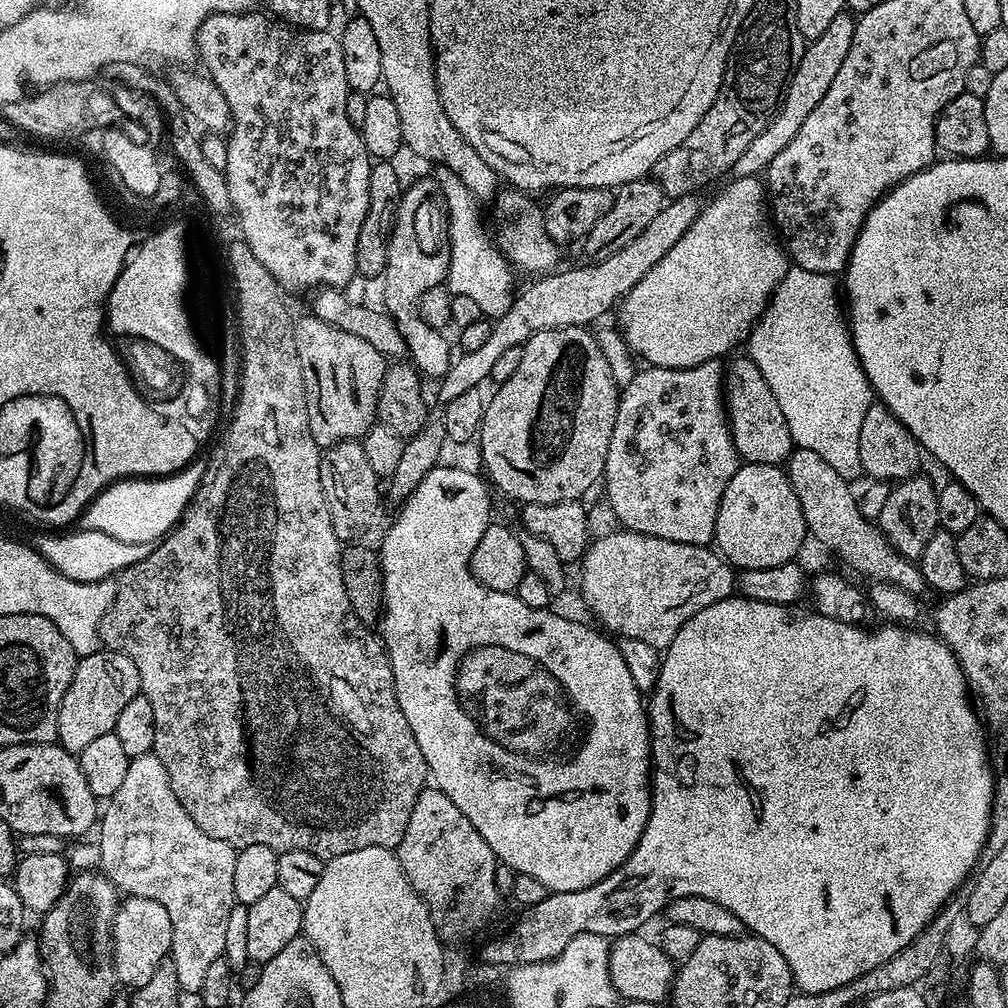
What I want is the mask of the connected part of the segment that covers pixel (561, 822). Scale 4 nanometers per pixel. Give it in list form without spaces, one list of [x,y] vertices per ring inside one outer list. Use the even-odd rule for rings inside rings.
[[[444,467],[432,468],[430,474],[426,474],[426,478],[422,478],[422,482],[418,482],[416,487],[404,497],[399,505],[399,508],[401,507],[400,513],[393,518],[392,525],[385,530],[384,541],[378,544],[380,569],[384,575],[384,611],[378,621],[378,632],[384,641],[384,650],[388,654],[388,661],[394,674],[398,706],[402,710],[402,714],[406,714],[406,722],[410,722],[410,730],[414,730],[414,738],[422,750],[435,787],[441,788],[446,794],[446,798],[450,798],[450,802],[454,802],[454,806],[458,806],[458,810],[462,810],[462,814],[466,814],[466,818],[470,818],[470,822],[478,830],[478,834],[482,834],[482,838],[486,838],[486,846],[490,846],[490,850],[499,863],[510,866],[519,875],[538,878],[538,882],[542,882],[542,886],[546,886],[549,893],[586,890],[586,886],[594,886],[594,882],[602,882],[602,878],[606,878],[614,870],[618,870],[618,866],[622,866],[626,862],[626,858],[630,858],[634,846],[638,846],[638,838],[642,838],[642,830],[646,826],[648,815],[652,809],[652,786],[650,783],[652,739],[648,729],[648,710],[645,697],[638,690],[638,686],[634,686],[634,678],[630,678],[630,666],[626,666],[625,660],[622,659],[619,643],[615,639],[609,638],[603,631],[600,631],[601,633],[595,632],[590,625],[583,624],[580,620],[571,620],[568,616],[559,616],[558,613],[552,612],[553,610],[548,608],[526,606],[526,602],[519,600],[513,593],[490,590],[490,586],[482,586],[482,582],[478,582],[478,578],[474,578],[474,574],[470,570],[470,558],[474,554],[474,546],[478,546],[478,538],[482,538],[482,534],[486,534],[488,525],[493,523],[494,520],[492,500],[488,497],[490,488],[483,479],[480,481],[474,473],[467,472],[464,468]]]

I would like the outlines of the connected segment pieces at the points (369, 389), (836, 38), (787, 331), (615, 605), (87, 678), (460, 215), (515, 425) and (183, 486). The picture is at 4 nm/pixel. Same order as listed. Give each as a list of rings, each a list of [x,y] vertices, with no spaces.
[[[305,314],[301,320],[297,319],[293,323],[292,333],[294,346],[298,350],[298,362],[302,362],[302,378],[306,386],[308,417],[314,442],[327,446],[343,440],[360,440],[378,420],[376,407],[386,367],[385,356],[374,350],[370,342],[358,338],[358,334],[346,334],[346,330],[338,330],[338,326],[330,326],[330,322],[322,322],[311,314]]]
[[[848,10],[842,11],[838,14],[838,18],[834,18],[834,22],[830,22],[830,27],[823,34],[811,40],[805,47],[802,62],[798,62],[794,74],[788,79],[788,88],[784,92],[784,99],[780,101],[780,106],[772,115],[772,120],[766,126],[766,130],[762,130],[762,134],[758,134],[758,138],[754,138],[754,142],[750,142],[750,146],[746,146],[742,158],[738,158],[738,162],[734,162],[731,171],[733,177],[760,176],[767,173],[770,162],[774,162],[774,158],[778,158],[779,152],[791,142],[794,134],[798,134],[802,122],[806,122],[807,116],[817,108],[818,102],[822,102],[826,90],[830,90],[830,85],[838,75],[846,53],[850,51],[850,42],[854,42],[855,29],[856,20],[853,13]]]
[[[789,267],[782,282],[773,290],[760,319],[752,327],[752,333],[746,341],[746,352],[758,370],[762,370],[766,386],[774,390],[774,398],[778,398],[778,407],[786,417],[786,426],[790,426],[793,445],[814,450],[831,468],[838,470],[844,480],[852,482],[862,472],[858,438],[862,435],[866,410],[874,402],[874,393],[852,345],[852,333],[848,331],[842,296],[837,281],[836,284],[834,281],[832,276],[818,274],[814,270]]]
[[[615,530],[593,539],[580,566],[580,596],[585,606],[605,624],[603,627],[609,633],[617,632],[612,633],[617,637],[638,638],[638,642],[647,642],[661,650],[674,642],[674,634],[678,634],[678,630],[682,630],[698,610],[706,610],[706,606],[722,602],[738,588],[737,573],[719,551],[702,544],[670,542],[666,538],[627,530]]]
[[[94,650],[83,657],[74,670],[74,678],[66,690],[58,710],[56,740],[67,752],[79,754],[102,734],[116,731],[118,714],[122,714],[130,698],[141,695],[138,666],[120,652]]]
[[[437,167],[434,179],[438,185],[439,195],[444,195],[444,204],[448,207],[448,275],[446,283],[453,296],[471,298],[478,305],[478,310],[485,317],[497,318],[506,314],[513,299],[512,275],[508,260],[496,247],[493,237],[480,229],[480,216],[476,213],[476,197],[462,186],[462,180],[454,170]]]
[[[572,327],[562,329],[542,330],[534,334],[522,347],[522,363],[505,384],[499,385],[490,399],[484,405],[484,417],[480,423],[478,433],[478,445],[480,444],[480,460],[488,471],[487,479],[491,487],[496,488],[504,496],[512,500],[520,500],[521,505],[542,502],[562,502],[563,500],[580,500],[591,490],[597,487],[598,481],[603,477],[606,466],[606,450],[610,450],[610,434],[614,434],[614,418],[618,418],[618,402],[620,401],[621,389],[617,387],[614,376],[610,372],[610,365],[603,357],[599,349],[597,337],[587,327]]]
[[[183,463],[176,464],[176,468],[157,470],[154,480],[148,480],[148,486],[136,482],[134,471],[124,472],[124,476],[130,480],[130,488],[122,488],[122,474],[113,476],[112,480],[105,482],[86,502],[92,506],[92,522],[90,522],[90,512],[86,514],[80,512],[80,514],[88,522],[86,526],[98,528],[109,538],[118,538],[118,542],[155,545],[176,527],[177,520],[183,516],[184,509],[195,496],[209,468],[210,464],[198,464],[190,472],[186,472]]]

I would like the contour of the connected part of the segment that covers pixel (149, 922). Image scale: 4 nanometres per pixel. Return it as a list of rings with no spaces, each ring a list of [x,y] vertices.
[[[125,895],[114,914],[112,923],[112,965],[116,971],[117,981],[128,990],[146,986],[154,970],[163,960],[169,959],[172,950],[172,931],[170,914],[154,898]]]

